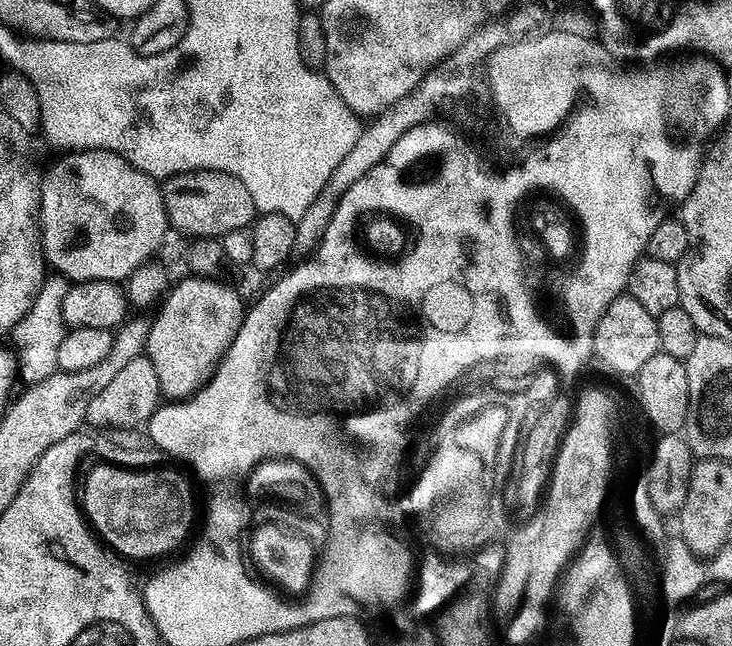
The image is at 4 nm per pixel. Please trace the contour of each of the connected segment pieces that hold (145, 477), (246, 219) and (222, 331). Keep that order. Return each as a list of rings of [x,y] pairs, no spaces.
[[[103,462],[97,465],[87,474],[85,480],[83,477],[80,504],[93,531],[117,555],[128,560],[154,558],[172,551],[183,542],[188,532],[190,486],[180,473],[166,470],[167,468],[128,469]]]
[[[202,170],[201,172],[183,172],[177,176],[170,176],[163,181],[162,193],[169,225],[175,231],[177,228],[178,231],[185,232],[188,238],[222,238],[228,232],[247,229],[258,215],[254,206],[254,198],[250,198],[246,186],[242,186],[242,182],[238,182],[238,178],[225,172]]]
[[[187,278],[181,284],[173,283],[170,291],[159,305],[156,320],[151,321],[152,329],[148,335],[146,350],[154,350],[156,342],[180,342],[182,344],[182,362],[186,356],[188,366],[196,366],[196,370],[204,370],[214,358],[222,359],[229,346],[234,342],[238,330],[244,321],[246,304],[240,301],[240,296],[226,284],[218,284],[214,278]]]

